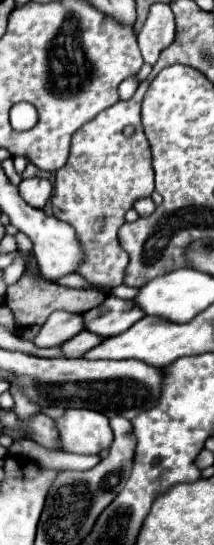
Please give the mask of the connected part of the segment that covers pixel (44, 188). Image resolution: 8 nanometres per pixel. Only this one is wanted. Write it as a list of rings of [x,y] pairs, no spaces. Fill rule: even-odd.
[[[28,178],[28,180],[20,182],[18,192],[20,192],[22,200],[26,204],[30,204],[32,208],[44,208],[44,204],[50,198],[52,184],[48,180],[44,180],[44,178]]]

